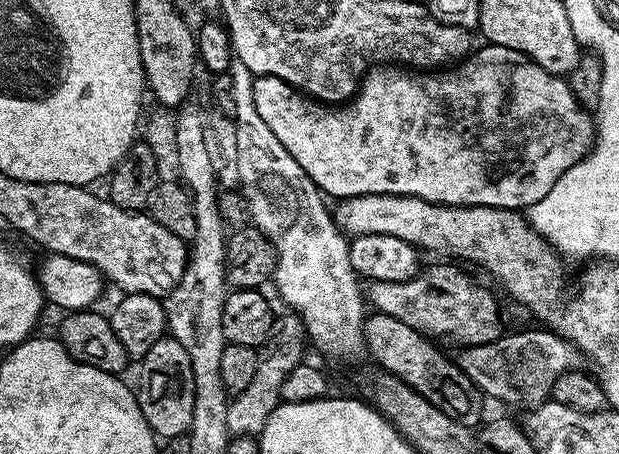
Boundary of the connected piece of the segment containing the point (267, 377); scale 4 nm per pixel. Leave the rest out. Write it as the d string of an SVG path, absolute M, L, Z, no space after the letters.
M291 315L287 326L283 323L276 324L271 330L271 338L260 345L257 352L257 372L253 375L253 383L245 387L245 391L234 394L227 403L227 431L231 437L255 437L263 432L265 423L273 415L273 411L283 401L281 383L293 371L295 365L300 364L305 345L305 328L298 316Z

